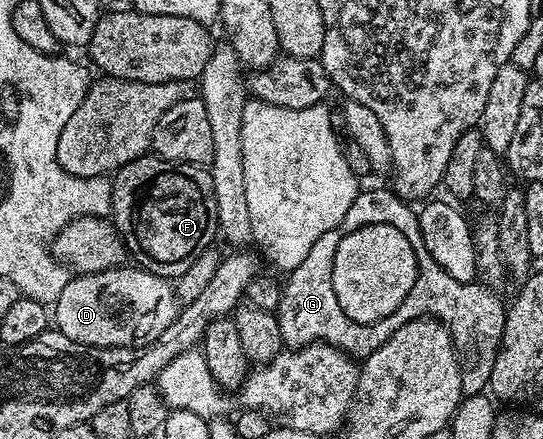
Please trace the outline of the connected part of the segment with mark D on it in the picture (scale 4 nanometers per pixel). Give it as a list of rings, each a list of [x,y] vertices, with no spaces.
[[[118,267],[98,273],[83,273],[74,276],[71,287],[65,289],[63,295],[59,295],[51,313],[56,332],[67,335],[67,339],[75,343],[94,345],[100,349],[103,347],[133,347],[138,343],[151,342],[159,335],[163,335],[163,331],[171,327],[171,323],[177,318],[179,312],[179,302],[174,286],[166,278],[148,273],[146,269],[129,268]]]

